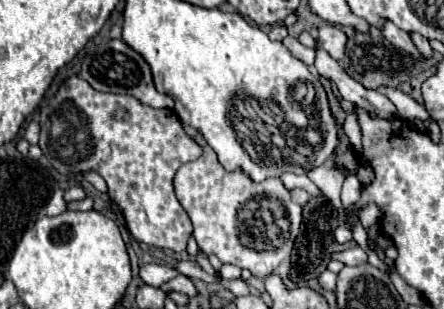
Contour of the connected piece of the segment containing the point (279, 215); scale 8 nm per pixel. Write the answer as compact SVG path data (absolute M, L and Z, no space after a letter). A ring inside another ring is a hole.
M210 146L198 160L180 166L174 178L176 198L194 226L194 238L204 254L216 254L220 262L248 268L252 276L270 276L290 256L302 224L302 208L290 198L280 178L254 182L246 172L228 172Z

